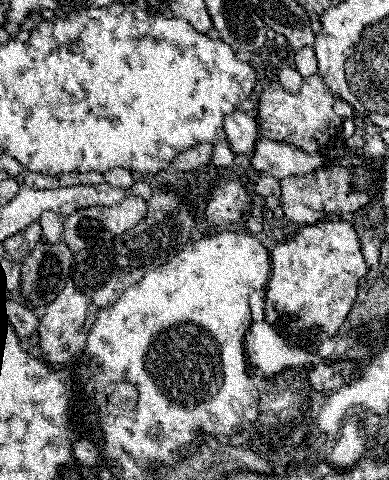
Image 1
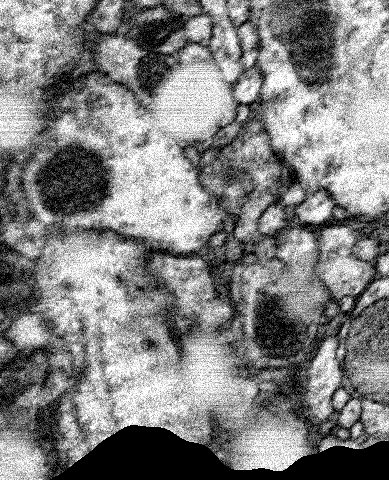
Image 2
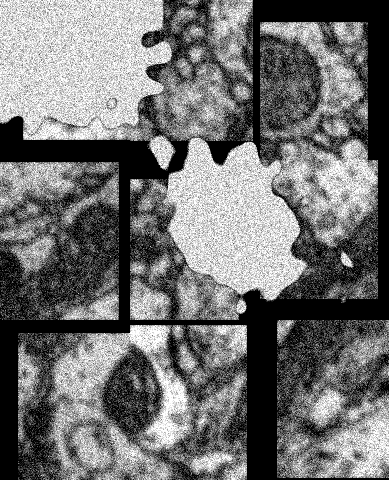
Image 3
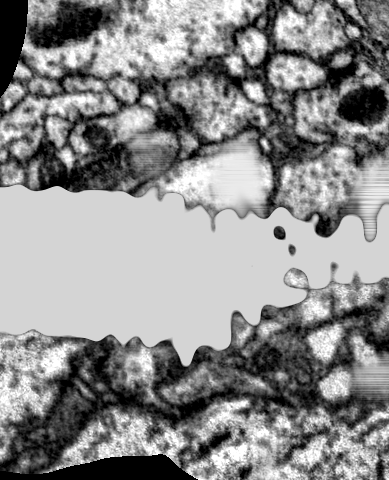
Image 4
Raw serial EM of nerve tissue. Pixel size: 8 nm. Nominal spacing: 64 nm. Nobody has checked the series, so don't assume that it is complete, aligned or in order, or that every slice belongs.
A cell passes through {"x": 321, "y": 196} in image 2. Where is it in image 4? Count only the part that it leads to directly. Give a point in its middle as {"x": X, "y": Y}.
{"x": 253, "y": 44}

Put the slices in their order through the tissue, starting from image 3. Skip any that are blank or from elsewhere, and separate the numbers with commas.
3, 1, 4, 2

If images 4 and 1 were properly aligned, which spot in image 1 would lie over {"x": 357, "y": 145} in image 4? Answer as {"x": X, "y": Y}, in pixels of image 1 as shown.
{"x": 352, "y": 224}

